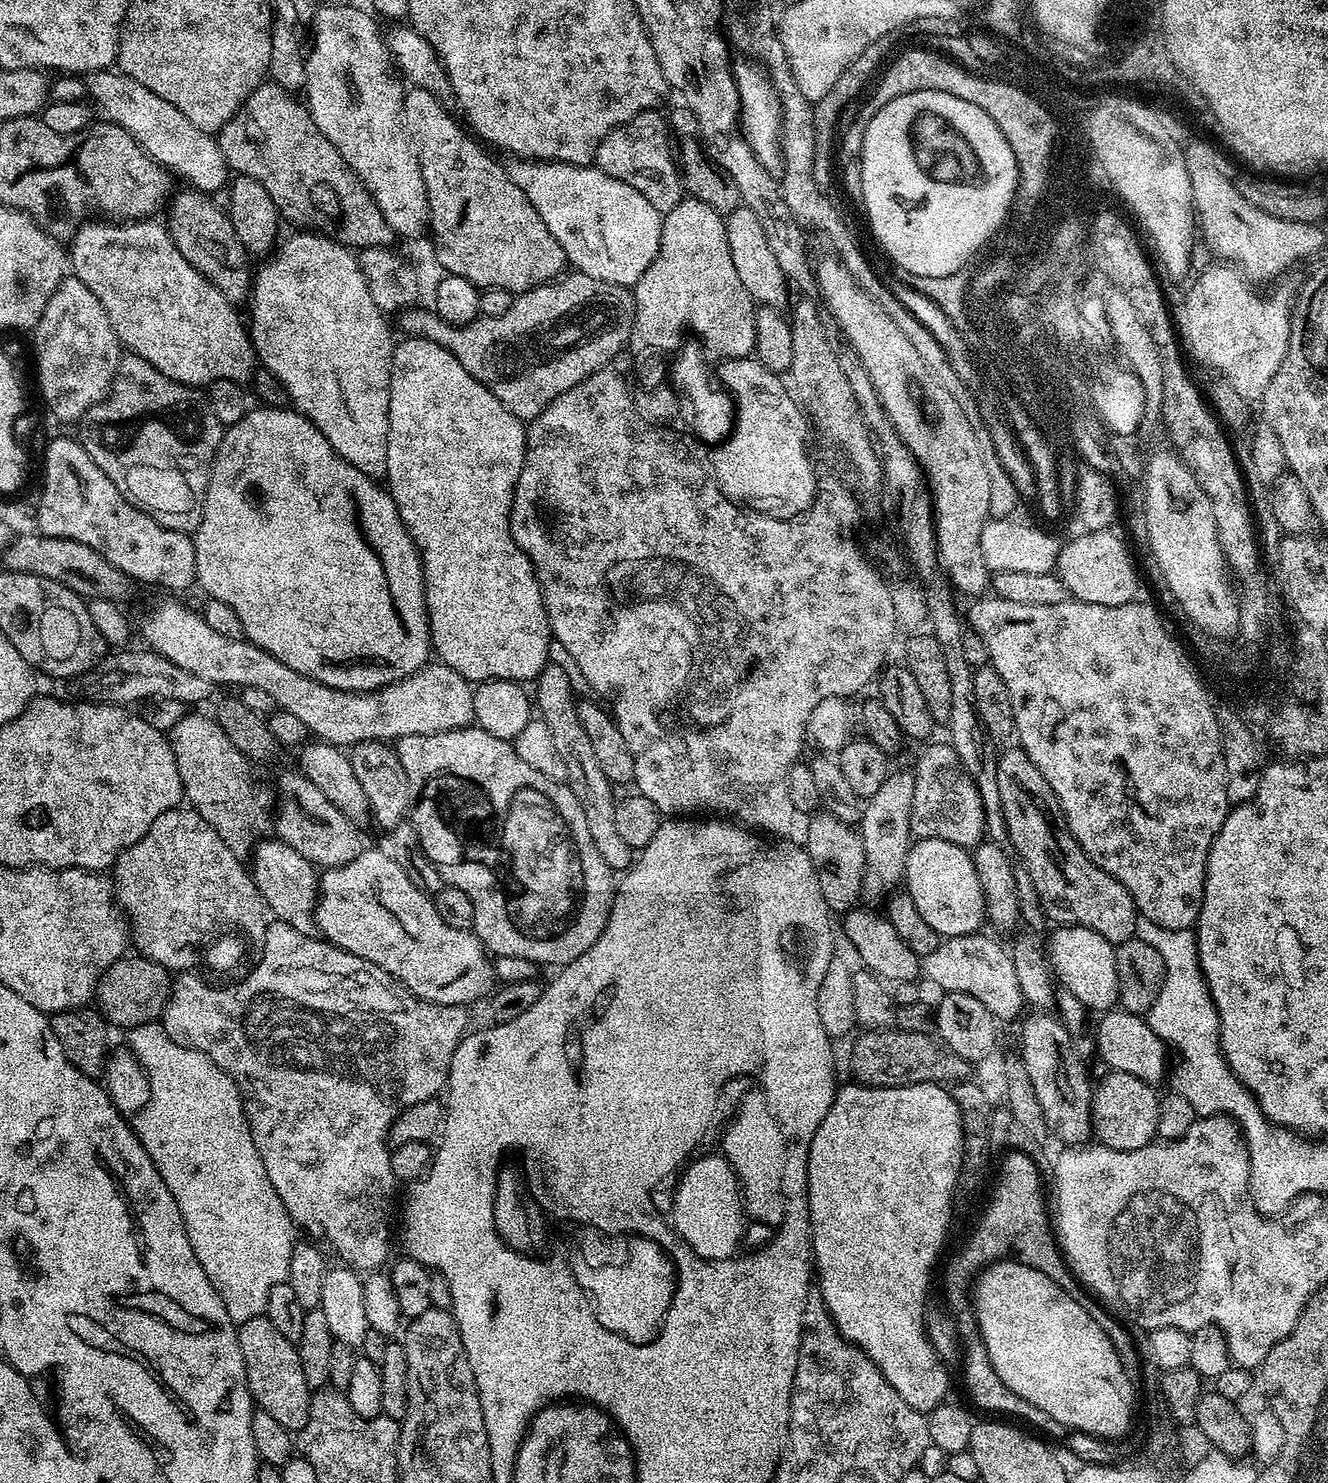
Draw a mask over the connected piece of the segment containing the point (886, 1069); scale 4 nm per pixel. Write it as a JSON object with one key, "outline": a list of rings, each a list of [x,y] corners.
{"outline":[[[899,1030],[863,1031],[852,1048],[853,1079],[871,1088],[926,1083],[955,1084],[967,1081],[971,1063],[945,1050],[932,1036]]]}

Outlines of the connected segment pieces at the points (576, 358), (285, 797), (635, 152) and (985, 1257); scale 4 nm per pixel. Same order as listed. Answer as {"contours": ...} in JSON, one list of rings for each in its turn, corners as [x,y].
{"contours":[[[[572,270],[567,274],[561,275],[559,278],[549,280],[546,284],[539,284],[537,288],[532,288],[529,292],[519,293],[513,299],[510,310],[506,310],[506,314],[498,314],[497,316],[480,316],[474,322],[470,322],[466,326],[454,326],[447,324],[444,319],[437,316],[435,311],[428,312],[421,306],[413,306],[404,309],[399,313],[400,328],[412,338],[421,340],[429,340],[430,342],[438,342],[438,346],[442,346],[446,350],[450,350],[450,354],[454,354],[454,358],[458,358],[458,362],[462,362],[462,366],[466,366],[466,370],[478,382],[482,382],[482,386],[486,386],[486,390],[490,390],[490,394],[494,394],[494,398],[498,398],[498,402],[502,402],[502,406],[506,406],[506,410],[510,410],[510,414],[514,414],[521,422],[531,422],[535,420],[538,414],[542,414],[542,410],[546,410],[546,406],[550,406],[550,402],[554,402],[562,394],[566,394],[566,390],[577,388],[586,378],[590,378],[590,374],[594,374],[598,370],[609,367],[613,363],[612,360],[625,347],[629,347],[632,338],[632,327],[634,326],[634,310],[636,303],[632,297],[632,288],[623,288],[617,284],[610,282],[602,282],[598,278],[590,278],[586,274]]],[[[299,771],[284,772],[277,782],[276,788],[280,791],[280,809],[274,812],[275,835],[285,843],[293,847],[298,854],[302,854],[315,866],[321,869],[337,868],[346,862],[354,862],[362,851],[360,845],[360,832],[357,825],[310,778],[306,778]]],[[[656,110],[643,112],[630,122],[615,128],[610,134],[606,134],[606,138],[598,146],[594,164],[610,178],[614,178],[618,182],[626,182],[626,186],[634,186],[634,190],[638,190],[638,194],[642,194],[642,198],[646,198],[646,202],[650,202],[650,206],[654,206],[654,210],[663,214],[674,210],[674,206],[678,206],[678,202],[682,198],[682,185],[680,170],[674,155],[674,144],[670,139],[670,129],[665,117],[659,116],[660,114]]],[[[1008,1150],[1003,1153],[1004,1161],[1000,1164],[1001,1176],[997,1178],[996,1185],[992,1188],[992,1197],[989,1198],[976,1229],[969,1234],[964,1249],[949,1262],[948,1269],[944,1272],[943,1299],[956,1300],[956,1308],[960,1308],[954,1315],[955,1335],[958,1337],[964,1332],[964,1335],[958,1338],[960,1344],[968,1340],[968,1345],[962,1348],[963,1387],[972,1384],[972,1389],[968,1391],[976,1392],[972,1404],[977,1400],[984,1400],[984,1404],[992,1404],[992,1412],[996,1408],[1012,1408],[1014,1390],[1007,1388],[1002,1378],[994,1374],[994,1366],[984,1350],[984,1343],[980,1337],[980,1327],[976,1325],[976,1314],[972,1311],[969,1285],[973,1283],[981,1268],[994,1264],[997,1260],[1015,1258],[1034,1270],[1042,1270],[1042,1274],[1058,1282],[1058,1286],[1062,1286],[1062,1290],[1066,1290],[1066,1294],[1070,1294],[1070,1298],[1081,1304],[1086,1314],[1090,1314],[1090,1318],[1094,1318],[1094,1322],[1102,1326],[1105,1334],[1112,1337],[1116,1353],[1122,1362],[1122,1370],[1128,1375],[1128,1380],[1134,1386],[1139,1385],[1140,1380],[1140,1356],[1136,1353],[1136,1344],[1132,1341],[1131,1334],[1123,1328],[1125,1325],[1107,1307],[1102,1306],[1095,1295],[1086,1291],[1084,1285],[1076,1279],[1072,1269],[1068,1267],[1068,1261],[1064,1259],[1064,1253],[1054,1235],[1054,1224],[1050,1219],[1049,1209],[1048,1212],[1044,1209],[1044,1188],[1040,1185],[1040,1172],[1026,1153],[1024,1150]]]]}

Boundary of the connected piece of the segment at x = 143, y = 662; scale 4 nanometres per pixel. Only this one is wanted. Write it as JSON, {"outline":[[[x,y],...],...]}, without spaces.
{"outline":[[[116,650],[98,661],[89,672],[78,677],[80,692],[85,701],[94,704],[115,704],[117,706],[136,706],[152,699],[174,699],[185,706],[200,706],[211,692],[214,685],[198,678],[198,674],[190,674],[190,670],[182,670],[182,666],[174,666],[170,658],[162,658],[157,652],[126,652]]]}

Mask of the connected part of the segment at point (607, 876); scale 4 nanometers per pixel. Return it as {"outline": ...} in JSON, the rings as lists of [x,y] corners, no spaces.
{"outline":[[[475,726],[450,730],[442,734],[426,734],[425,736],[407,736],[394,744],[398,758],[402,762],[402,770],[406,770],[406,778],[415,793],[410,809],[410,823],[418,830],[418,842],[422,842],[422,850],[426,850],[426,858],[434,862],[434,866],[444,875],[445,884],[458,886],[463,890],[470,902],[474,902],[474,922],[471,931],[484,943],[485,949],[496,956],[513,956],[514,958],[530,958],[537,966],[556,964],[563,966],[574,962],[604,933],[606,922],[610,918],[612,898],[614,895],[613,869],[602,862],[602,857],[594,850],[594,838],[588,836],[586,814],[580,812],[578,798],[574,798],[567,785],[546,778],[546,774],[538,774],[522,758],[518,758],[515,747],[502,738],[494,738],[494,734],[486,734],[486,730]]]}

